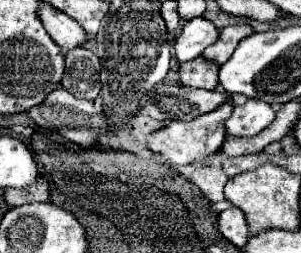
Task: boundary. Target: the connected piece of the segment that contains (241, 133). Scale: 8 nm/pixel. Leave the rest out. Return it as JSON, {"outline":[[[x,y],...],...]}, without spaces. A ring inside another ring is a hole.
{"outline":[[[249,99],[247,103],[233,107],[231,117],[225,121],[225,131],[233,137],[253,137],[261,133],[267,125],[271,125],[273,117],[275,111],[271,105]]]}

